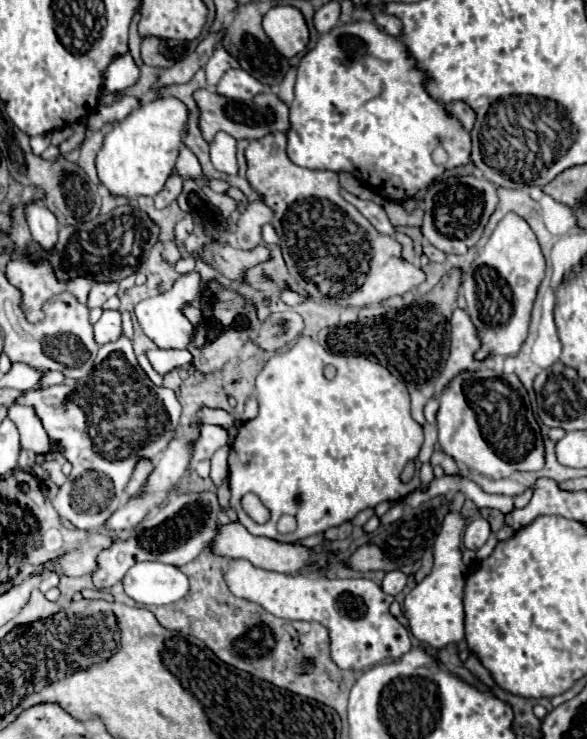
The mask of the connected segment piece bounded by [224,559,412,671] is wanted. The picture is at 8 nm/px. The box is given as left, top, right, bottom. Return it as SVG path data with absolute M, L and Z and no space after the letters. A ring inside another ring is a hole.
M228 559L224 569L224 581L228 583L230 591L236 597L248 599L252 603L262 605L266 611L270 611L276 617L282 619L296 619L296 621L318 621L324 623L330 629L330 647L332 647L332 659L336 659L336 665L340 669L366 669L372 667L384 659L400 659L400 655L408 653L410 633L408 629L390 613L390 603L394 601L392 595L386 595L374 581L370 579L328 579L314 573L298 573L298 575L286 575L276 571L266 571L260 567L254 567L246 559Z

